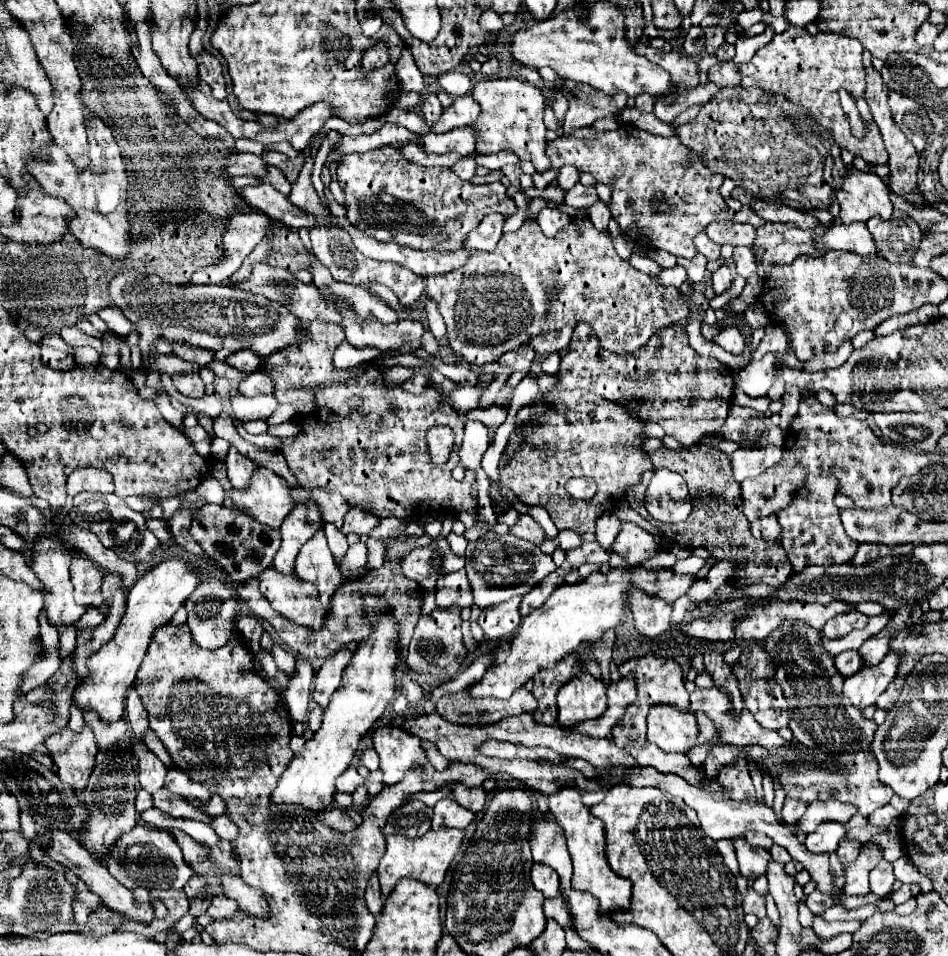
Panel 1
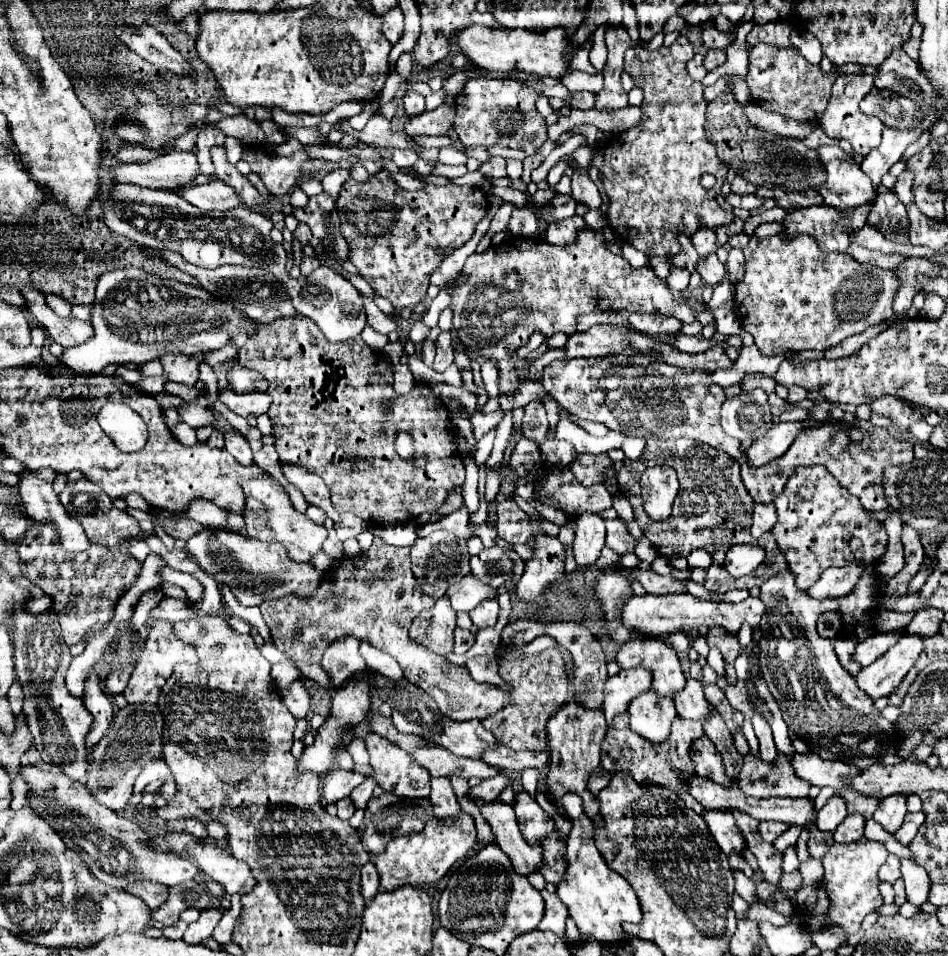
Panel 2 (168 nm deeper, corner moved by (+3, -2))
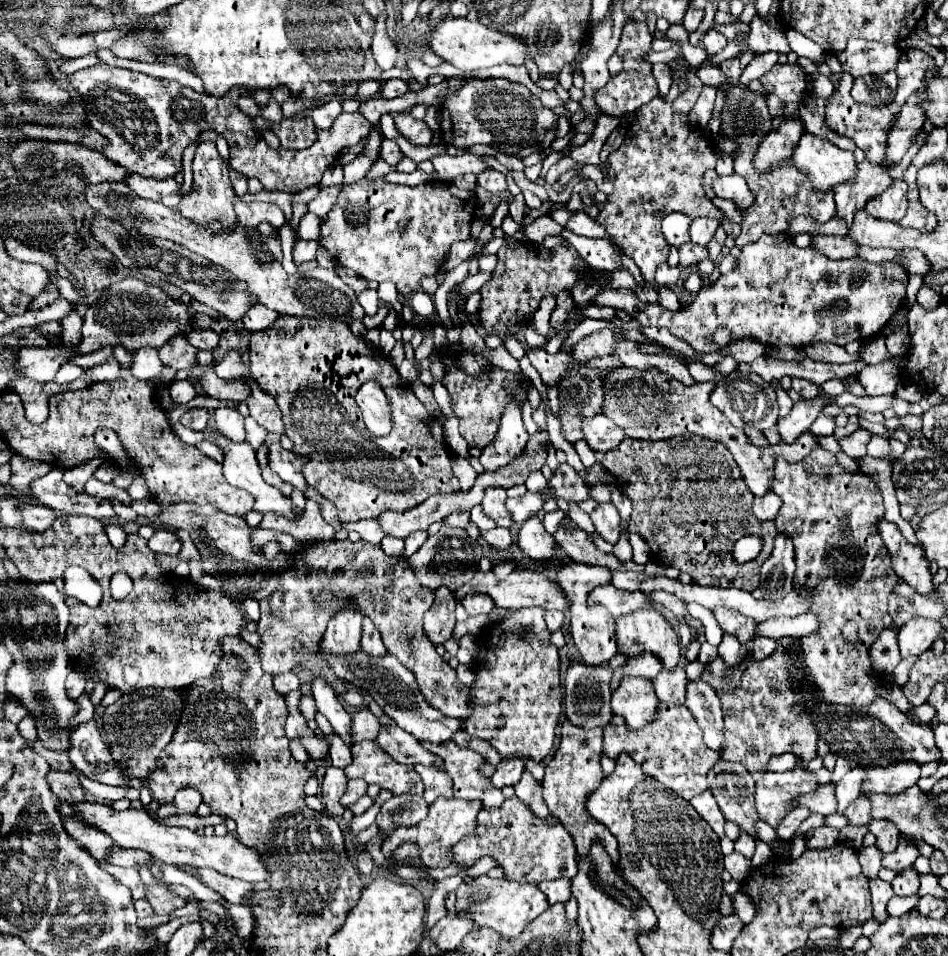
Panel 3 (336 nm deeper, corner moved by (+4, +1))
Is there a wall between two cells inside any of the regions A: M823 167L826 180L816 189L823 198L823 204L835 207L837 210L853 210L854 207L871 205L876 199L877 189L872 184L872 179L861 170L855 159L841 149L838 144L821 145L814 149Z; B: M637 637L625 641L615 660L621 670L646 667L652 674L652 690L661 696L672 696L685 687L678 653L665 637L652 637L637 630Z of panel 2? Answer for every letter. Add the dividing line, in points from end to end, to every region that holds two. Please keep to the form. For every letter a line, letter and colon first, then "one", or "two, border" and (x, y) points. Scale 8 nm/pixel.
A: one
B: one

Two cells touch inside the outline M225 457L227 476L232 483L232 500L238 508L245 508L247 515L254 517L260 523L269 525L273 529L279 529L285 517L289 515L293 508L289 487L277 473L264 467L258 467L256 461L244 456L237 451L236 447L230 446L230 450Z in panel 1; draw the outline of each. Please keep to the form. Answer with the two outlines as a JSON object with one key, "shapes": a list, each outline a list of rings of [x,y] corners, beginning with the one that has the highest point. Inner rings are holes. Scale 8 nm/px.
{"shapes":[[[[230,446],[230,450],[227,453],[225,465],[232,488],[236,490],[249,488],[258,468],[256,461],[239,453],[236,447],[233,446]]],[[[264,467],[257,468],[249,488],[233,489],[231,494],[238,508],[245,508],[247,515],[273,529],[279,529],[295,508],[285,480]]]]}

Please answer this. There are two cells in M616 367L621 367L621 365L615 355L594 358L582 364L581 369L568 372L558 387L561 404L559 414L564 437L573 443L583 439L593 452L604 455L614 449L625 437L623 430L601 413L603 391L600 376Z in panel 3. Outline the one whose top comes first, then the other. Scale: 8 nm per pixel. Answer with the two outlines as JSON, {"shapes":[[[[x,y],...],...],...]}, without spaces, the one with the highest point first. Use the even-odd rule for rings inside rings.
{"shapes":[[[[615,355],[594,358],[586,364],[582,364],[581,369],[575,369],[566,374],[564,380],[559,384],[558,391],[560,396],[560,421],[564,437],[570,442],[575,443],[583,439],[581,421],[586,417],[596,416],[601,413],[601,403],[603,401],[603,391],[601,388],[600,376],[616,367],[621,367]]],[[[602,413],[582,419],[581,429],[583,440],[587,442],[588,447],[593,452],[599,452],[604,455],[609,450],[614,449],[625,437],[623,430]]]]}

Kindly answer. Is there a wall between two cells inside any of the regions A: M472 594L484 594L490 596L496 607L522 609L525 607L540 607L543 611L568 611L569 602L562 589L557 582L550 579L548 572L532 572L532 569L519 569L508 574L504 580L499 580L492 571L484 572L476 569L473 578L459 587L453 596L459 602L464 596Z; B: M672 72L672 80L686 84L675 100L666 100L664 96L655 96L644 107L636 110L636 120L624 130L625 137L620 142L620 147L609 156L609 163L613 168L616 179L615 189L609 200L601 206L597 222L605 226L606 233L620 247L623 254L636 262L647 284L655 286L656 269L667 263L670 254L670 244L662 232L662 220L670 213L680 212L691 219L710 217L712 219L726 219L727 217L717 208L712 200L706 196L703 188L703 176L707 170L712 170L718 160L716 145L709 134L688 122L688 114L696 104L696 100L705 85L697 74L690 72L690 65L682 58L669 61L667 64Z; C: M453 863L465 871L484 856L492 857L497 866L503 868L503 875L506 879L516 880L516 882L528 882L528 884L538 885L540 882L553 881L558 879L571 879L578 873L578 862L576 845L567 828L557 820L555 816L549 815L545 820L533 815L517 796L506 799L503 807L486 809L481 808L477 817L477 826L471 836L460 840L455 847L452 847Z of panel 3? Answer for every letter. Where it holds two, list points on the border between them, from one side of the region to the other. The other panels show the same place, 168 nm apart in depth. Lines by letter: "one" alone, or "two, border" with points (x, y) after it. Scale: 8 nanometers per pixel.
A: one
B: one
C: one

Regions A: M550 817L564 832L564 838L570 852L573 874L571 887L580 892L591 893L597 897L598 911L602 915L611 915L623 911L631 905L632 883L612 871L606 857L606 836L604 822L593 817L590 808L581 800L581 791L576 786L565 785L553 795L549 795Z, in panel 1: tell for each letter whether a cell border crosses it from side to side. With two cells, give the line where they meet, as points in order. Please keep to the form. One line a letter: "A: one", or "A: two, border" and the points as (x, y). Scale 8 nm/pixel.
A: one

